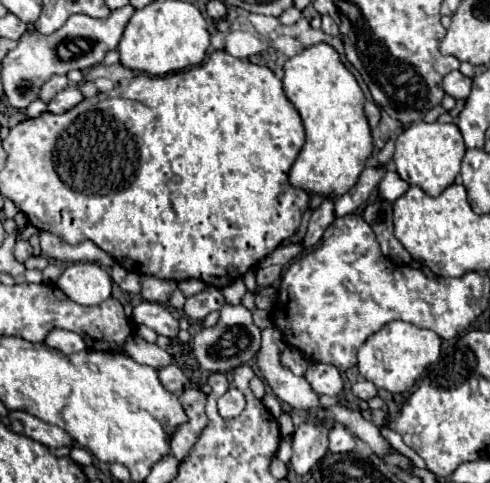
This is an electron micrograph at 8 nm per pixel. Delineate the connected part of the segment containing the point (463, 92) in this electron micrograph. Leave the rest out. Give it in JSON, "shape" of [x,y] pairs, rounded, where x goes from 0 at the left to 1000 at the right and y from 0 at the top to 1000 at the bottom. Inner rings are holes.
{"shape":[[[927,145],[927,149],[918,149],[918,153],[906,161],[902,182],[906,182],[906,190],[918,195],[922,203],[931,203],[931,207],[943,203],[943,207],[951,207],[951,203],[959,199],[963,161],[947,157],[939,145]]]}

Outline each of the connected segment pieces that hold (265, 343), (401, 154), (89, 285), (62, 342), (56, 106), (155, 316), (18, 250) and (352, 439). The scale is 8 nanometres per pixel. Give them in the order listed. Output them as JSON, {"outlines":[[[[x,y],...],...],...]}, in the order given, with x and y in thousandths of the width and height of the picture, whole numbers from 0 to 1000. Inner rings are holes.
{"outlines":[[[[547,675],[535,683],[535,720],[527,729],[531,770],[539,774],[559,816],[576,832],[588,832],[596,845],[608,845],[608,849],[649,853],[657,845],[653,824],[620,787],[620,778],[600,778],[588,762],[571,754],[567,737],[580,716],[584,712],[580,712],[576,687],[563,675]]],[[[849,253],[812,282],[800,335],[820,373],[841,385],[857,385],[873,406],[898,406],[898,398],[906,398],[906,389],[931,373],[947,315],[947,290],[931,257]]],[[[196,542],[143,547],[114,588],[147,625],[167,634],[196,634],[224,617],[229,605],[220,559]]],[[[110,679],[98,696],[94,696],[94,712],[135,737],[151,733],[151,729],[163,729],[176,720],[171,704],[151,692],[151,687],[139,687],[139,683],[122,683],[122,679]]],[[[139,178],[139,182],[131,182],[127,190],[118,190],[118,195],[98,211],[98,232],[106,232],[106,236],[127,236],[127,232],[151,224],[159,211],[167,211],[167,203],[171,203],[171,199],[163,195],[159,182]]],[[[286,625],[282,634],[273,634],[273,650],[269,663],[278,671],[294,671],[302,679],[310,679],[318,692],[343,696],[343,700],[359,700],[363,692],[363,663],[351,658],[351,650],[343,646],[343,638],[335,638],[331,629],[318,625]]],[[[37,497],[29,513],[29,530],[37,542],[49,542],[57,530],[65,530],[65,509],[57,497]]],[[[684,880],[673,886],[671,899],[671,936],[696,940],[714,936],[727,923],[727,905],[698,880]]]]}

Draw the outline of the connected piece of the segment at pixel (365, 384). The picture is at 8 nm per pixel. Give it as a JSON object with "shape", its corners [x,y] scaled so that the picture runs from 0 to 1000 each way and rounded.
{"shape":[[[731,787],[727,795],[718,795],[718,812],[735,828],[755,828],[755,824],[771,820],[771,803],[759,791],[751,791],[751,787]]]}

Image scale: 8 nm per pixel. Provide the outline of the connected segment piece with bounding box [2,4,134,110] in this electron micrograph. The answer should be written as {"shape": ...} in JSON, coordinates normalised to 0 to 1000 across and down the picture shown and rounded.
{"shape":[[[257,8],[253,17],[229,21],[220,37],[196,41],[176,29],[151,29],[135,41],[135,50],[102,75],[82,66],[49,70],[41,91],[20,104],[4,124],[4,174],[16,215],[33,228],[53,228],[69,207],[82,203],[82,182],[114,153],[139,153],[143,145],[176,145],[204,133],[220,104],[237,104],[253,58],[273,29],[273,17]]]}

